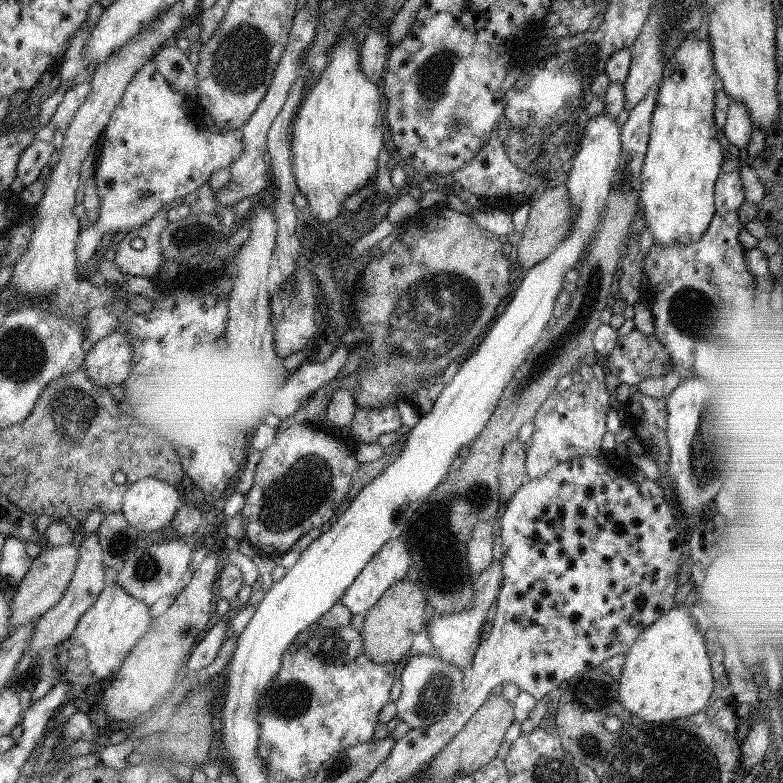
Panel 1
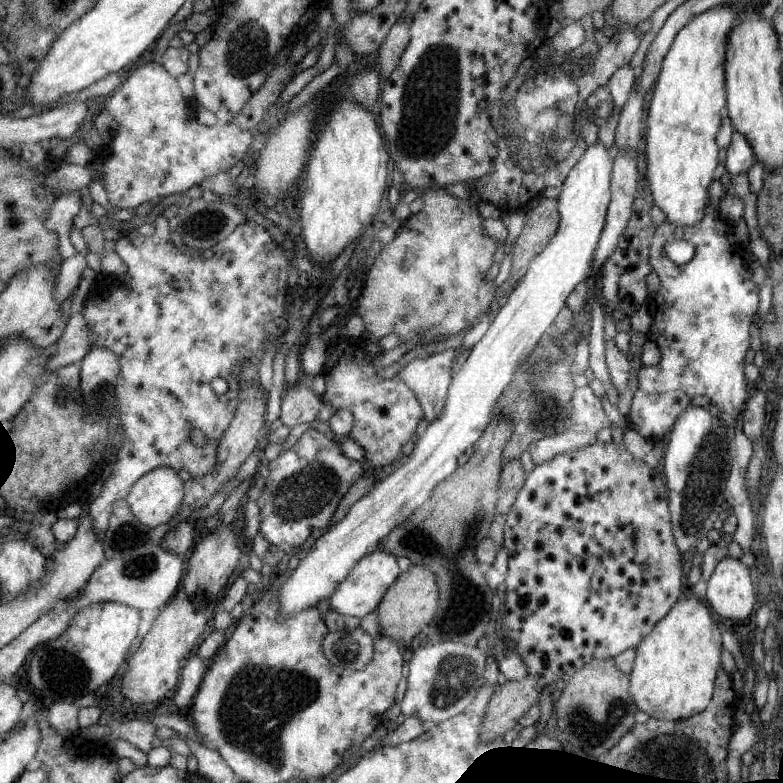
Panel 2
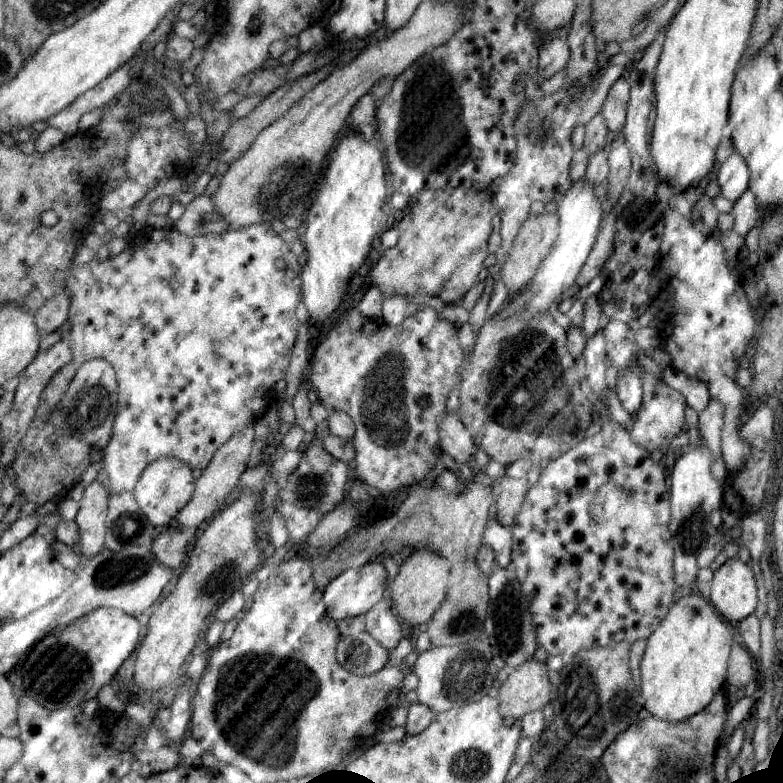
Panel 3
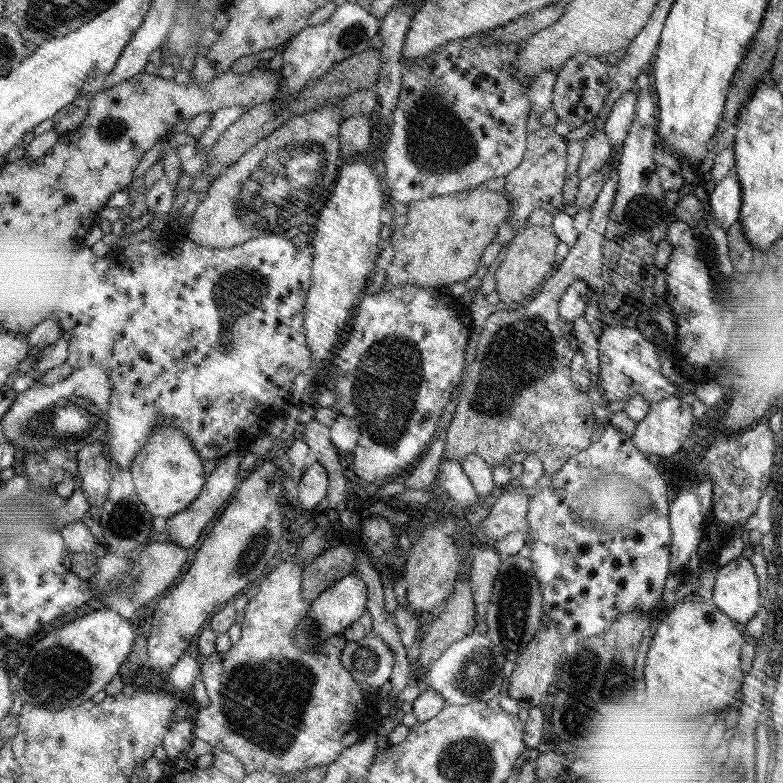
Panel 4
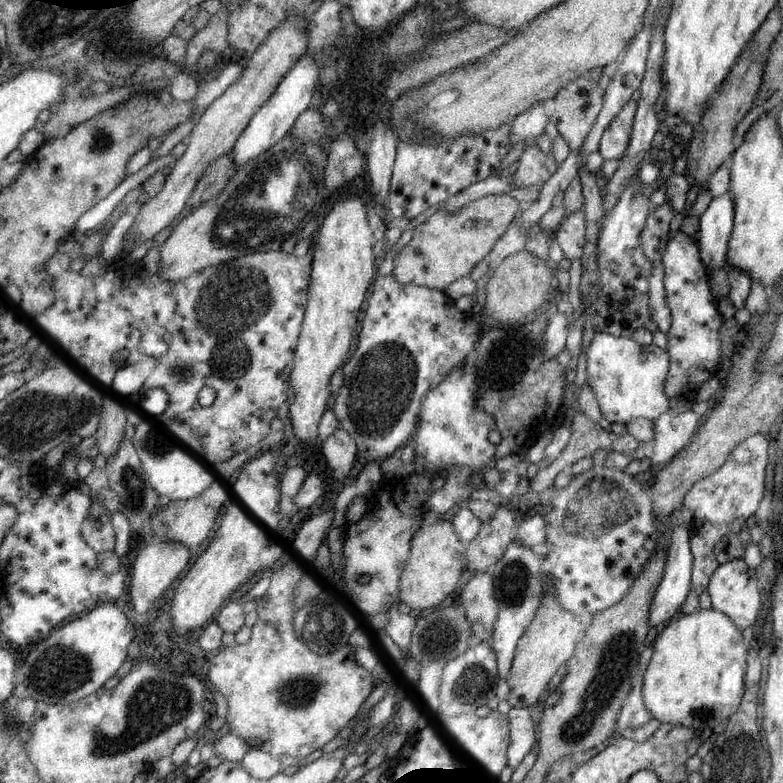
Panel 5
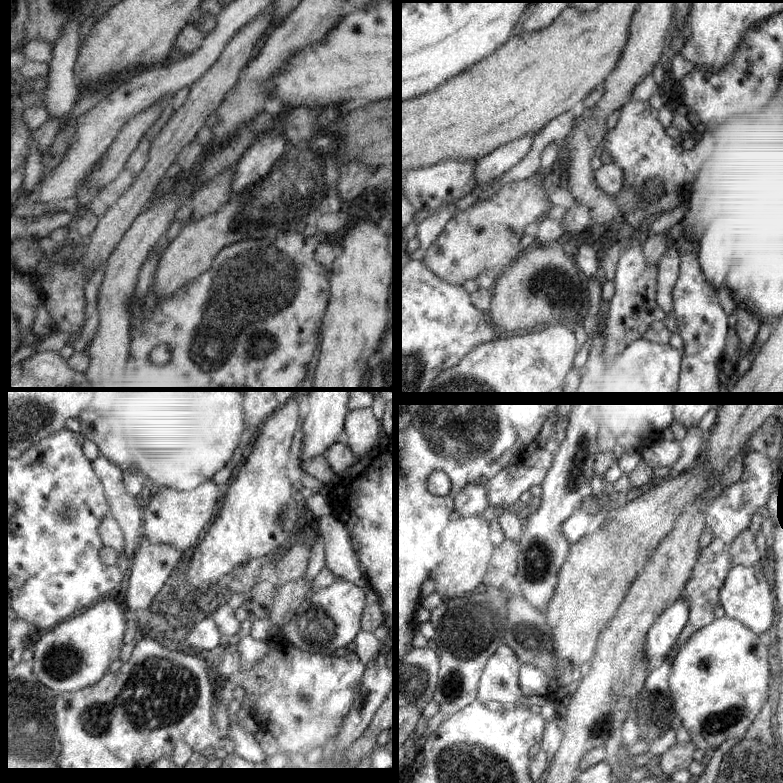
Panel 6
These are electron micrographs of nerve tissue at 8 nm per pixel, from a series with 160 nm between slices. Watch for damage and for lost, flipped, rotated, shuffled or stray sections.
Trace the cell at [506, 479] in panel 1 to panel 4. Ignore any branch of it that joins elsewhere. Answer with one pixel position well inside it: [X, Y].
[508, 513]

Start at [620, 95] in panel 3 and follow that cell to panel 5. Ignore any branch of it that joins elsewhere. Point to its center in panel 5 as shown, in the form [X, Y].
[616, 137]

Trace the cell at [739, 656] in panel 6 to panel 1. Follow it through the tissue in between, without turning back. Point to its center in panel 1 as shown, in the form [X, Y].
[666, 676]

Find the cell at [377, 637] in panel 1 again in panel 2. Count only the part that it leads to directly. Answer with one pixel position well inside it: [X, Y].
[411, 602]

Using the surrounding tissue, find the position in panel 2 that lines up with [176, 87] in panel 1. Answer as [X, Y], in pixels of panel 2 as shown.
[176, 87]

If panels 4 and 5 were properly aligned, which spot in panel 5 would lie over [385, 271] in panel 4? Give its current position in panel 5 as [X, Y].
[378, 278]

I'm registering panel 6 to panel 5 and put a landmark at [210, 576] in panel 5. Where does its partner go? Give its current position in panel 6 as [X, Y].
[207, 571]

